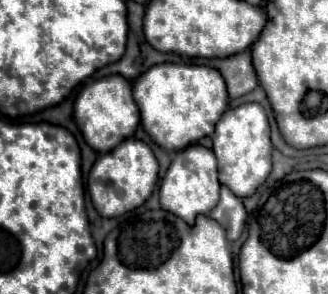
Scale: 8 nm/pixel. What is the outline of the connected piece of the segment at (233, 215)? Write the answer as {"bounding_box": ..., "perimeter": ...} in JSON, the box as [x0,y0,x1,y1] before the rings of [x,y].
{"bounding_box":[209,187,245,241],"perimeter":[[[221,187],[221,199],[217,203],[217,207],[209,213],[211,219],[219,221],[221,227],[225,227],[227,231],[227,239],[235,241],[241,237],[243,227],[245,227],[245,207],[243,207],[243,199],[233,195],[229,191],[229,187]]]}

